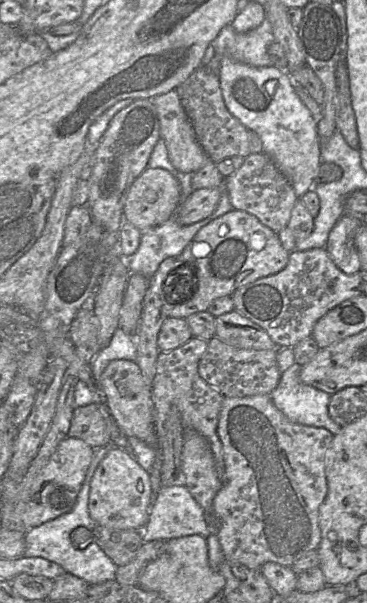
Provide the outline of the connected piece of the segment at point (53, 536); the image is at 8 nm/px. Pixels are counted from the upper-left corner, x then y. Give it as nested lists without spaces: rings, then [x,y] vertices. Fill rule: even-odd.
[[[113,444],[105,447],[93,448],[92,460],[86,472],[84,482],[78,493],[73,508],[53,520],[47,521],[39,526],[28,529],[25,533],[25,550],[22,557],[40,557],[60,565],[67,573],[70,573],[89,584],[99,584],[116,579],[117,566],[103,552],[103,550],[94,541],[92,532],[96,523],[91,519],[88,511],[88,498],[90,490],[90,481],[100,461],[108,451],[115,448]],[[78,527],[85,527],[91,532],[91,537],[82,538],[80,544],[75,542],[75,547],[71,539],[71,533]]]

